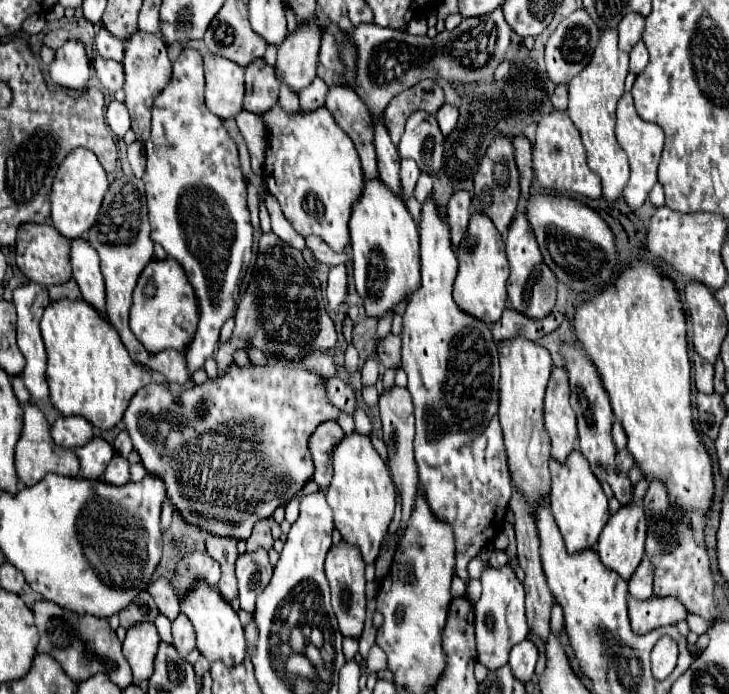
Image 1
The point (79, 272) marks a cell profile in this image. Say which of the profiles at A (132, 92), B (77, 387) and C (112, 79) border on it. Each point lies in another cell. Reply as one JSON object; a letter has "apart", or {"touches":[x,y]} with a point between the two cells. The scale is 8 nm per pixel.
{"A":"apart","B":{"touches":[95,309]},"C":"apart"}

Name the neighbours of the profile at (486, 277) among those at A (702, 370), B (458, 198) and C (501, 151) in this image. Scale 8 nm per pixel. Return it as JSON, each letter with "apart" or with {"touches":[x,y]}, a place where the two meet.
{"A":"apart","B":{"touches":[466,231]},"C":{"touches":[490,222]}}

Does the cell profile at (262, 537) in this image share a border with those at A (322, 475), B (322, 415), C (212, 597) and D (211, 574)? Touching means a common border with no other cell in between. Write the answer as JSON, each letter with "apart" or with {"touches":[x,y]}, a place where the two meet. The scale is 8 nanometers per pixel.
{"A":"apart","B":{"touches":[254,525]},"C":"apart","D":"apart"}

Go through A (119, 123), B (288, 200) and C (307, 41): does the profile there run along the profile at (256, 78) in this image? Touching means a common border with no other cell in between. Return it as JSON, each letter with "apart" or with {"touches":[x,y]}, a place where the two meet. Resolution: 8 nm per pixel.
{"A":"apart","B":{"touches":[269,110]},"C":{"touches":[276,76]}}

